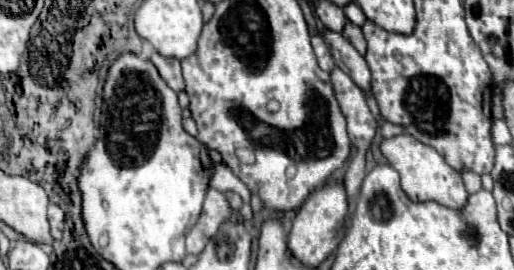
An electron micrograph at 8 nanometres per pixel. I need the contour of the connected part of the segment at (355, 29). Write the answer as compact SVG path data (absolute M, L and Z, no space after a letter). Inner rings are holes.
M345 22L345 28L343 28L343 36L357 48L359 54L365 54L367 50L367 44L365 44L365 38L363 38L363 32L359 26L355 26L353 22Z

